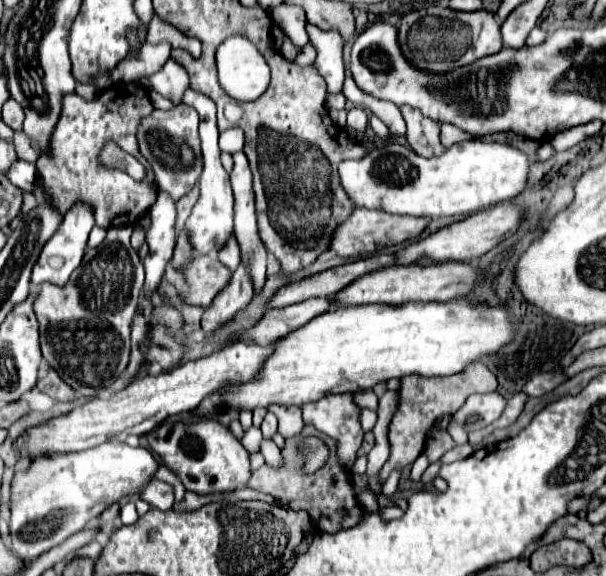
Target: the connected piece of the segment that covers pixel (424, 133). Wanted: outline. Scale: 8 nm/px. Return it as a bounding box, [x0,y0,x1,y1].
[401,106,447,158]

